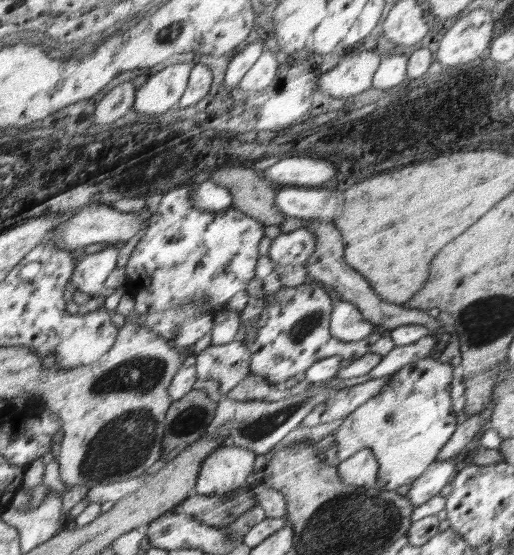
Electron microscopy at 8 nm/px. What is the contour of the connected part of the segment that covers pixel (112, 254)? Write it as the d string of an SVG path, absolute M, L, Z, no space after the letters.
M110 245L93 255L85 256L79 261L75 270L72 288L92 297L102 296L108 299L108 296L116 290L105 289L103 283L109 277L109 273L117 267L115 263L117 263L117 248Z

